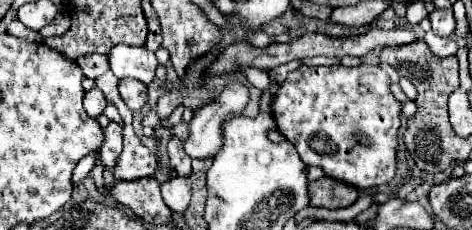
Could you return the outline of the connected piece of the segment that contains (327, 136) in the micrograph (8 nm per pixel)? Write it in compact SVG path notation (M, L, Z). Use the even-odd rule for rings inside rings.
M302 65L298 71L294 71L288 75L288 79L278 87L276 99L272 103L272 117L276 121L278 131L296 147L300 159L306 165L320 165L324 169L326 175L346 181L350 185L356 185L358 189L370 189L370 187L378 187L384 183L390 183L392 177L396 175L396 151L398 151L398 129L400 129L400 117L402 117L402 103L398 103L390 91L390 77L380 69L380 65L360 65L358 69L348 69L342 65L332 65L332 67L306 67Z

